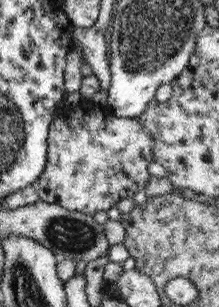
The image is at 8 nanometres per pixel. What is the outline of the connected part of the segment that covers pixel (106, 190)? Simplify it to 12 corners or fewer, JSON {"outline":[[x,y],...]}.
{"outline":[[56,113],[40,201],[92,215],[144,191],[138,119]]}

